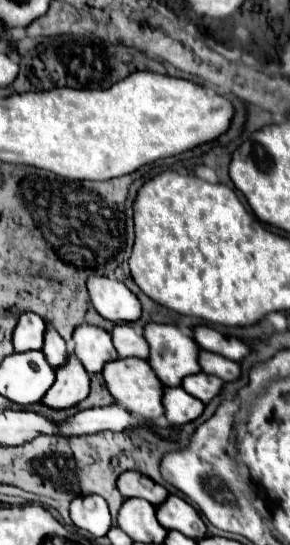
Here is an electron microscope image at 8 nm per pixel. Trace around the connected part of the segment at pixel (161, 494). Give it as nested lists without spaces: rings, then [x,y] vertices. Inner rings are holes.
[[[126,471],[118,477],[118,489],[124,495],[124,499],[132,499],[132,497],[140,497],[150,501],[154,507],[158,507],[160,503],[166,501],[168,491],[154,483],[150,477],[138,473],[138,471]]]

